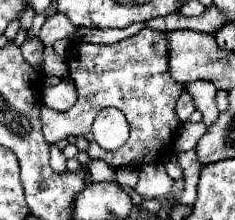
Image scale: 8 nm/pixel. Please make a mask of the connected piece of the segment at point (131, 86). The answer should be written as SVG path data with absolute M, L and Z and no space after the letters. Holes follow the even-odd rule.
M142 28L138 34L112 44L76 44L68 68L70 78L78 88L78 102L68 112L56 112L43 103L40 108L40 120L44 138L48 144L56 144L68 136L84 136L90 142L88 156L92 160L102 160L112 168L122 166L144 166L158 162L160 154L168 148L168 142L174 140L180 120L174 112L176 100L182 92L182 86L176 84L168 72L168 48L164 32ZM102 108L118 108L124 112L130 124L130 140L116 152L102 150L92 138L92 122Z

